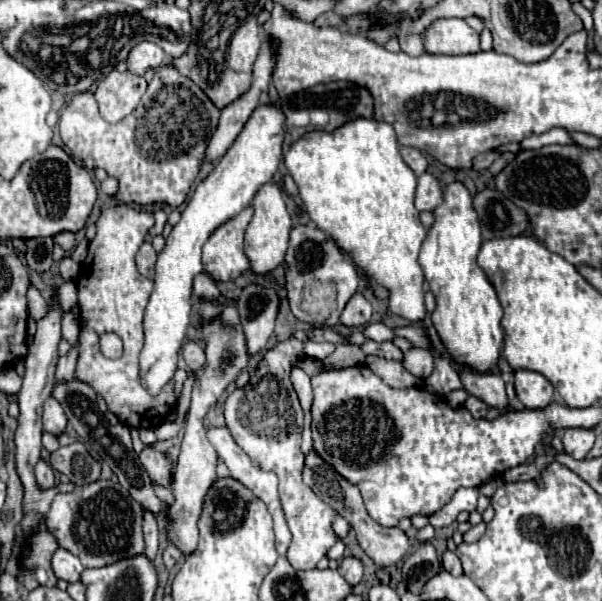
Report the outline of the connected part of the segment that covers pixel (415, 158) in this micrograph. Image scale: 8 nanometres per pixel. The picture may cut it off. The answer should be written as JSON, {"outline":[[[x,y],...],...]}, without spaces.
{"outline":[[[400,147],[400,155],[416,175],[422,175],[426,171],[426,157],[416,147]]]}

